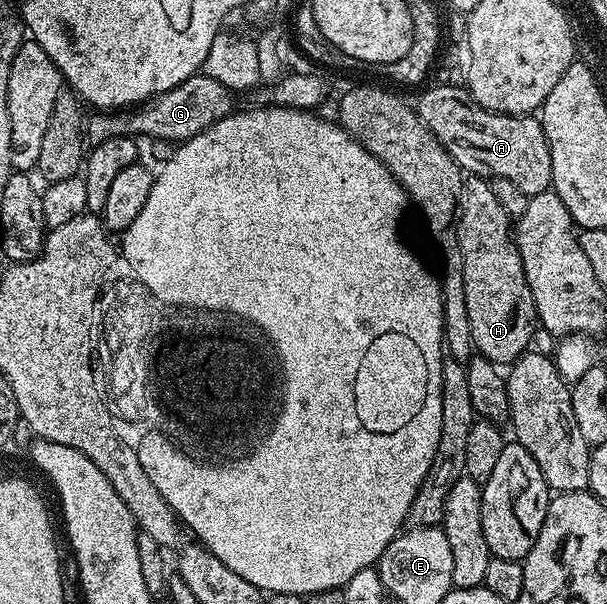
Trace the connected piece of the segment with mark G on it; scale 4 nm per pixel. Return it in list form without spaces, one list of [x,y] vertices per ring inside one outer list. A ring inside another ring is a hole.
[[[203,73],[188,77],[188,81],[181,82],[175,89],[166,90],[153,99],[139,104],[136,108],[121,111],[96,111],[85,118],[84,138],[89,148],[99,147],[105,141],[116,136],[142,135],[151,140],[179,143],[186,142],[196,135],[210,128],[216,121],[233,112],[233,92],[229,87],[219,83],[216,79]]]

